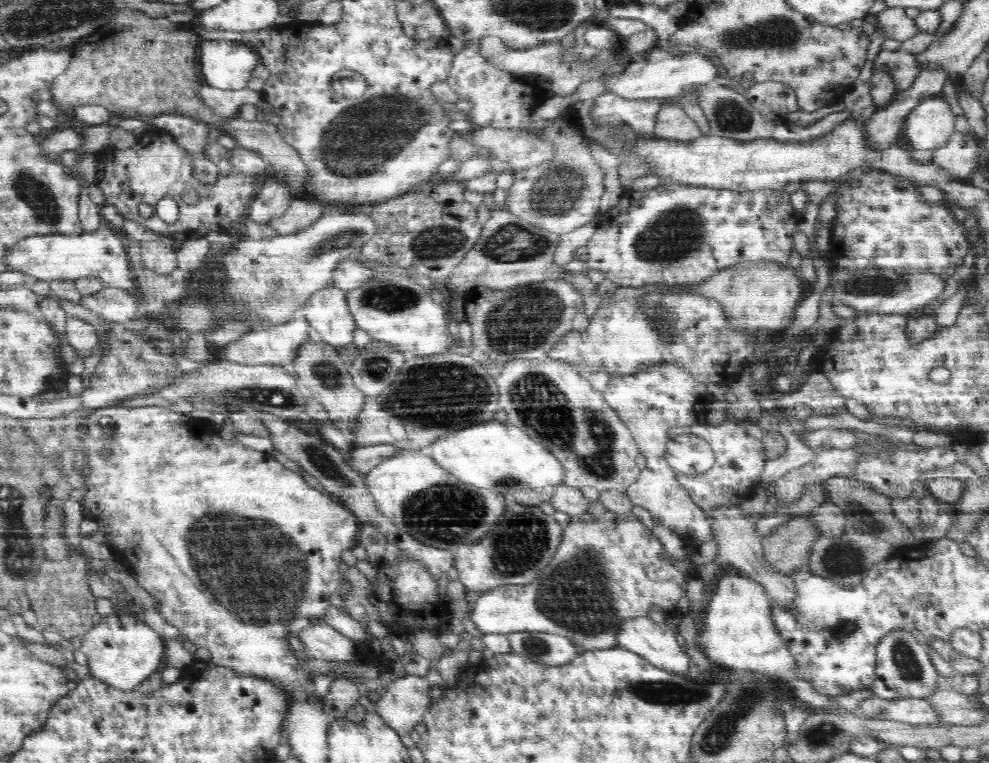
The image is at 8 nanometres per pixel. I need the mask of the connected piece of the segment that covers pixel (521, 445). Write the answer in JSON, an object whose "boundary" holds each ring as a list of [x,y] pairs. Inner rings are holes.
{"boundary":[[[484,422],[472,428],[463,428],[438,437],[432,444],[432,457],[440,468],[453,474],[458,480],[472,484],[474,488],[498,486],[502,480],[520,482],[518,486],[542,488],[563,484],[562,463],[522,429],[502,422]]]}

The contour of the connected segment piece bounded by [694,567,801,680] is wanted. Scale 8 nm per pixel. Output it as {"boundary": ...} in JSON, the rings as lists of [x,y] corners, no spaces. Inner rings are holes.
{"boundary":[[[725,567],[722,577],[718,580],[716,594],[712,596],[708,607],[703,610],[702,623],[698,626],[698,636],[694,642],[704,651],[705,656],[723,670],[748,670],[749,672],[760,672],[766,675],[776,675],[779,679],[800,678],[797,672],[800,664],[796,658],[788,652],[786,641],[776,629],[776,623],[772,619],[772,604],[768,599],[766,590],[752,578],[740,574],[731,567]]]}

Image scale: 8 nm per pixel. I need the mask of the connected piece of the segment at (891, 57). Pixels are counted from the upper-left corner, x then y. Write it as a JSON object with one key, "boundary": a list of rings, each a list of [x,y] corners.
{"boundary":[[[882,50],[875,59],[875,72],[888,72],[895,83],[897,91],[910,87],[921,72],[918,55],[905,51],[891,52]]]}

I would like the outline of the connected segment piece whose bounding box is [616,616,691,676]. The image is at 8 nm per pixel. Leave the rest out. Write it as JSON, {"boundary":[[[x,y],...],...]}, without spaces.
{"boundary":[[[636,616],[620,624],[616,641],[618,646],[643,656],[649,664],[657,668],[680,676],[688,676],[691,659],[689,654],[677,644],[675,631],[676,627],[668,626],[665,622],[658,624],[654,623],[649,616]]]}

